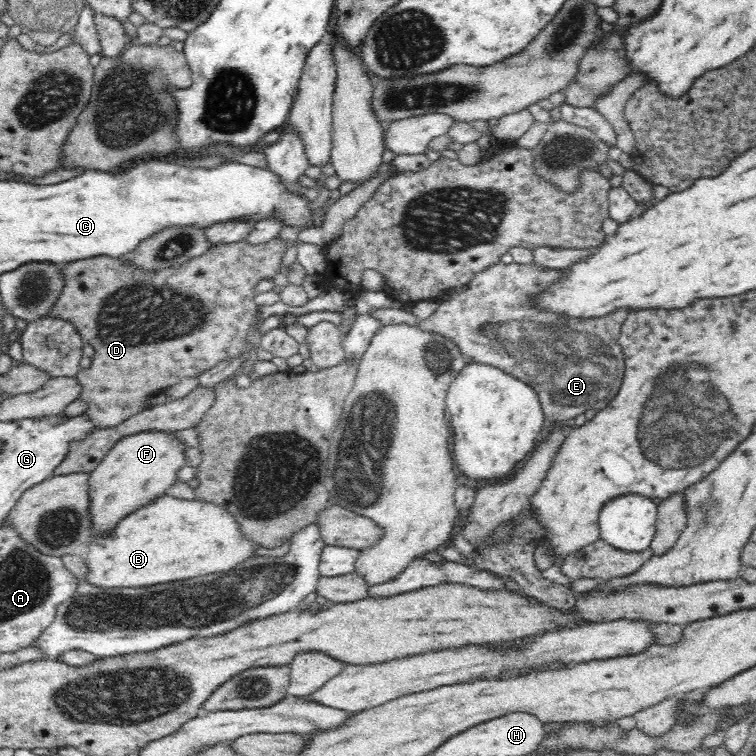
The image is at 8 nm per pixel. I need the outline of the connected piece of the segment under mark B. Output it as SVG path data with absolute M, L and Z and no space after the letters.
M169 495L160 496L150 502L138 512L122 519L116 526L110 538L92 538L89 544L89 553L86 563L88 563L88 576L85 580L90 584L105 588L140 588L142 586L152 587L174 580L184 580L184 578L196 578L196 576L206 576L214 572L226 572L232 570L236 564L242 564L246 560L258 558L256 551L262 548L261 544L254 543L248 539L240 523L236 522L236 517L222 505L214 502L180 499Z

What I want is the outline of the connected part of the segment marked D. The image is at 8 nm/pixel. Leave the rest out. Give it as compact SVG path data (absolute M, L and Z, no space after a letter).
M279 236L262 242L262 244L250 244L245 240L226 244L212 245L202 256L187 260L184 264L172 266L172 268L160 268L160 270L144 270L141 266L134 266L129 260L122 260L119 257L100 255L92 258L84 258L82 260L65 263L63 274L65 274L65 285L62 289L62 294L55 303L53 309L49 312L50 318L63 318L69 320L76 327L81 337L94 347L95 354L92 359L92 364L88 369L82 369L75 377L77 382L81 384L81 393L79 398L88 402L88 409L85 414L95 422L98 428L113 427L123 423L131 416L142 412L145 409L146 402L156 396L160 392L165 392L169 386L178 384L183 378L198 378L203 372L214 368L220 361L227 361L234 357L243 357L252 349L259 350L258 344L253 346L247 342L247 336L252 331L258 331L262 328L266 318L259 316L261 307L255 302L255 287L261 280L273 279L280 273L282 258L288 248L287 241Z

